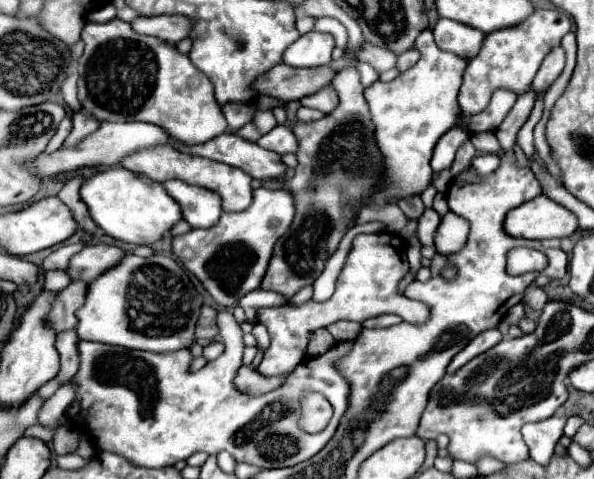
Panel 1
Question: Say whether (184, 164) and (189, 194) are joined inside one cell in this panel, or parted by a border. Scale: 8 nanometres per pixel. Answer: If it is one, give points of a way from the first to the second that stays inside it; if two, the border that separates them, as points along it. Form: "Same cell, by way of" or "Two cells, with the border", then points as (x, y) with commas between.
Two cells, with the border (163, 184), (165, 181), (178, 179), (189, 183), (189, 185), (197, 185), (197, 187), (204, 187), (217, 193)

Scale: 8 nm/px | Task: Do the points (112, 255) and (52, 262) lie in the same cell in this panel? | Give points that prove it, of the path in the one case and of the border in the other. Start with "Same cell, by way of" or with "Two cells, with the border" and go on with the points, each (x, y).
Two cells, with the border (67, 268), (69, 266), (69, 263), (71, 262), (71, 259), (77, 253), (80, 253), (86, 247), (86, 245)

